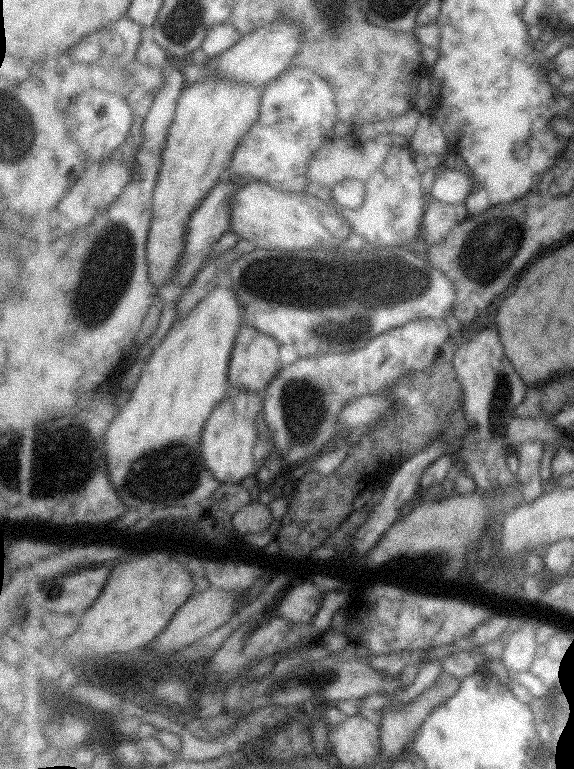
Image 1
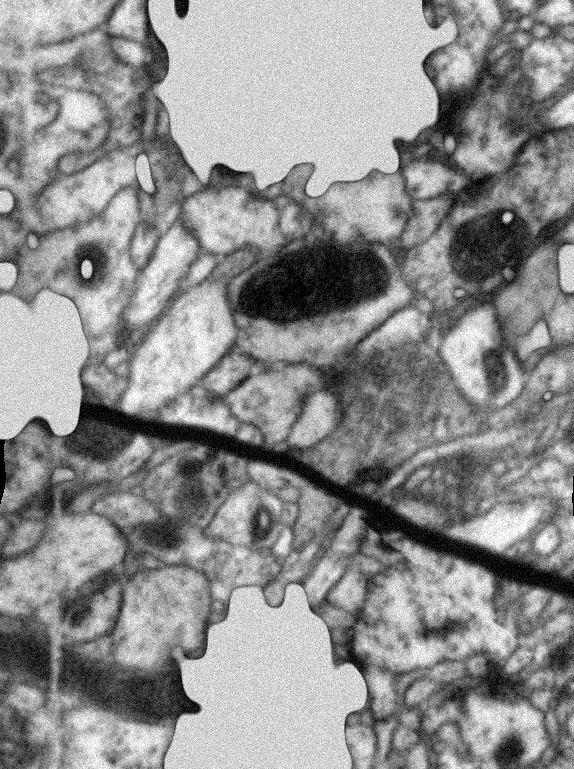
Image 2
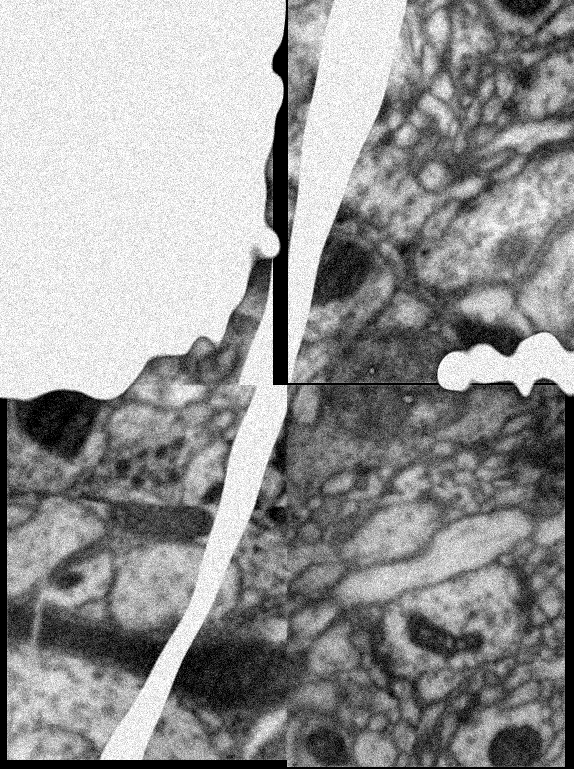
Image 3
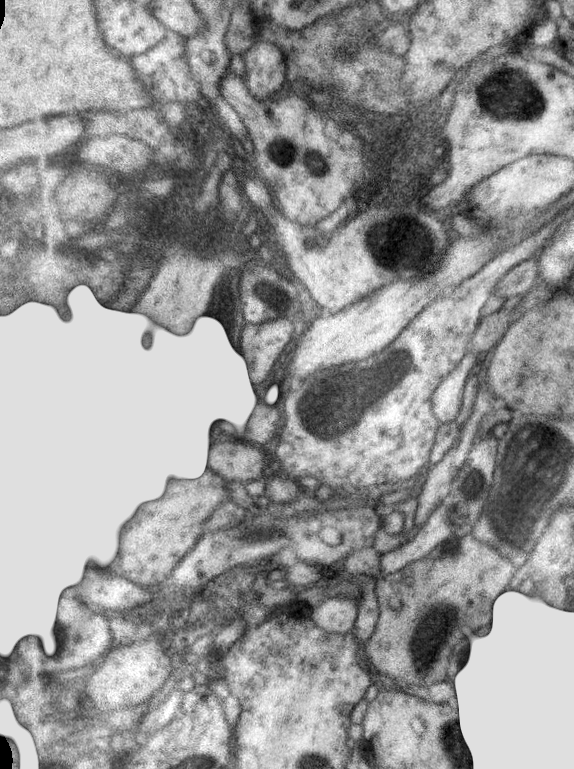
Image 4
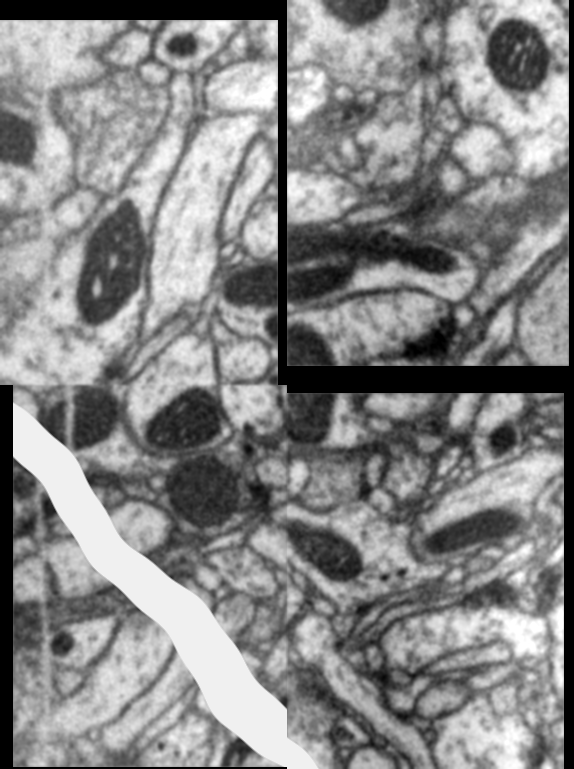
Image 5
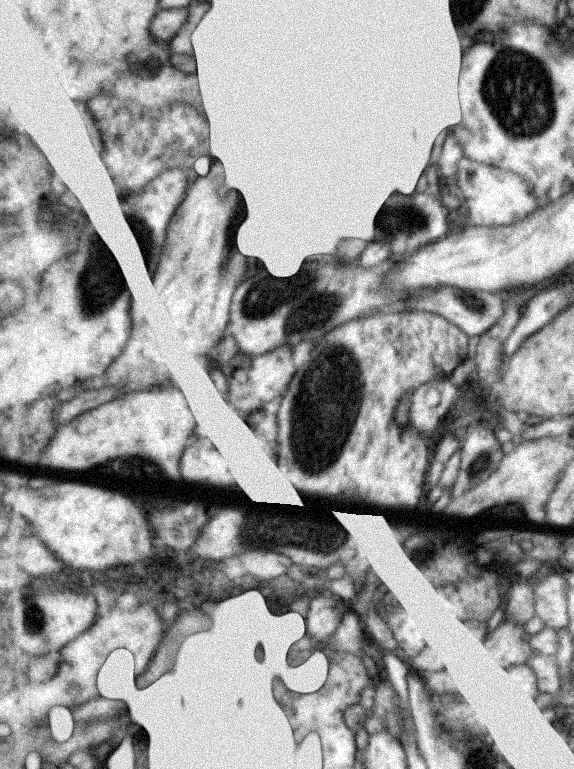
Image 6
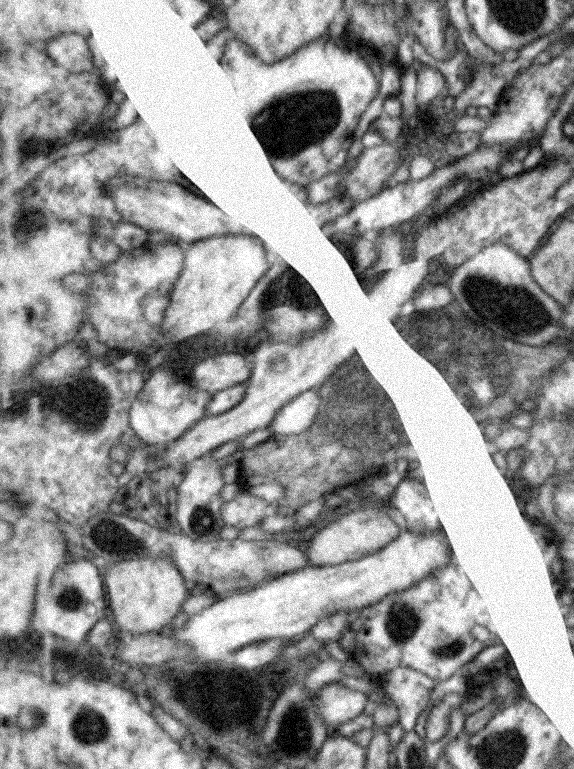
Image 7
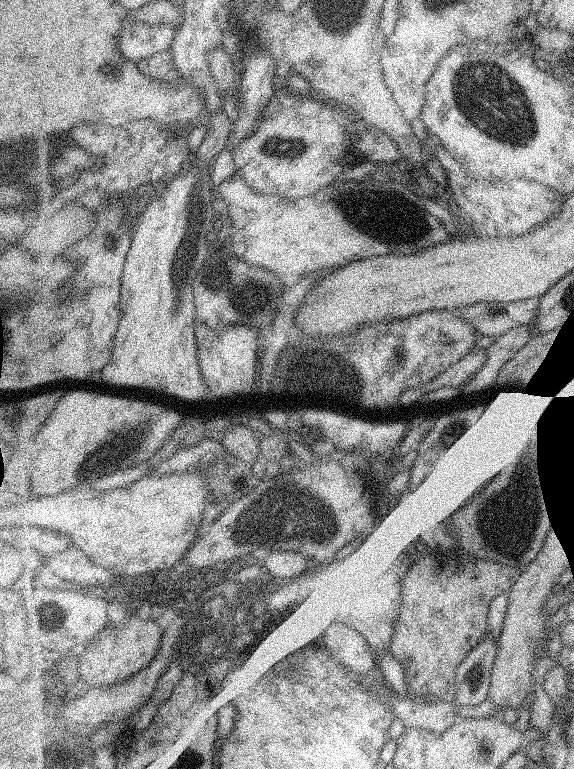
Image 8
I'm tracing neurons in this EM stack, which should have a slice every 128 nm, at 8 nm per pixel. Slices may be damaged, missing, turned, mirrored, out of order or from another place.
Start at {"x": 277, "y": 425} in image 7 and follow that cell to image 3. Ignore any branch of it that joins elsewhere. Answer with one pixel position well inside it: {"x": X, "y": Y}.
{"x": 307, "y": 407}

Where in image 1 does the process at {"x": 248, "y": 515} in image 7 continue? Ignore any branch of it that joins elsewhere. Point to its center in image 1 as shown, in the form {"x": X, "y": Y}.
{"x": 252, "y": 519}

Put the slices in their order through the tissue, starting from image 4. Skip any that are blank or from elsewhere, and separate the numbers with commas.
4, 8, 6, 5, 1, 2, 3, 7

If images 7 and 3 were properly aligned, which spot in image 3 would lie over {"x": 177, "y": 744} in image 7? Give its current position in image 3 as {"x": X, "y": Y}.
{"x": 214, "y": 726}

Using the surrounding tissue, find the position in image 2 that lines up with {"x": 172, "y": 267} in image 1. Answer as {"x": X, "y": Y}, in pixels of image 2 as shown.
{"x": 158, "y": 278}

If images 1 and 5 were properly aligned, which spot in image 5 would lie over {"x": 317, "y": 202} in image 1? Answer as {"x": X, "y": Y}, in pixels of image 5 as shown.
{"x": 312, "y": 172}

